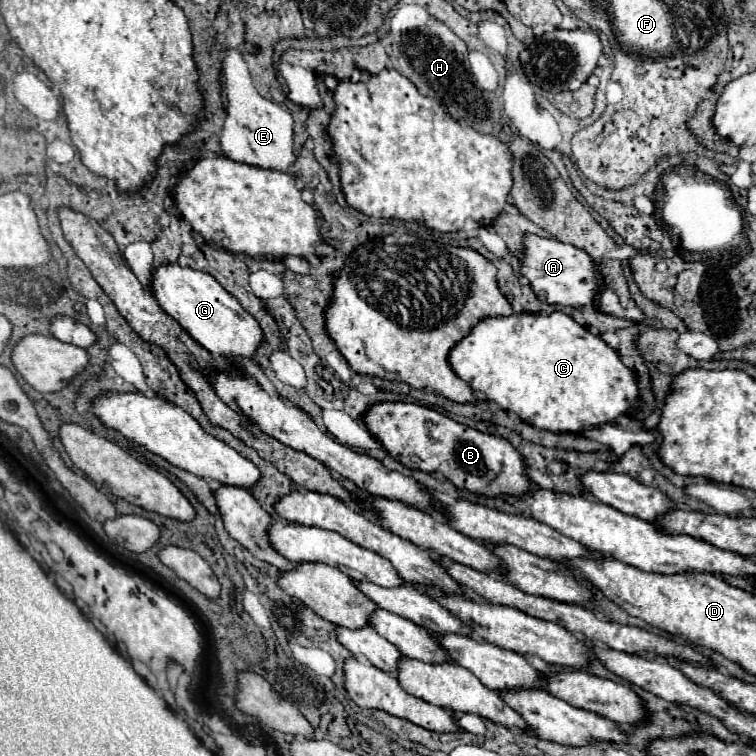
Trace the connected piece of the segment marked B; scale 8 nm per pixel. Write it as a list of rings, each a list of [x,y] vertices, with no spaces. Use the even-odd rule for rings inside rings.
[[[379,403],[367,411],[365,423],[367,423],[369,431],[373,433],[373,437],[383,445],[383,449],[393,459],[397,459],[399,463],[403,463],[409,469],[419,469],[425,473],[439,471],[457,489],[463,489],[463,491],[469,491],[473,495],[481,495],[487,499],[507,497],[507,495],[521,499],[525,493],[531,493],[535,489],[535,483],[527,475],[527,463],[525,463],[523,455],[507,439],[465,427],[433,409],[425,409],[421,405],[411,405],[411,403]]]

